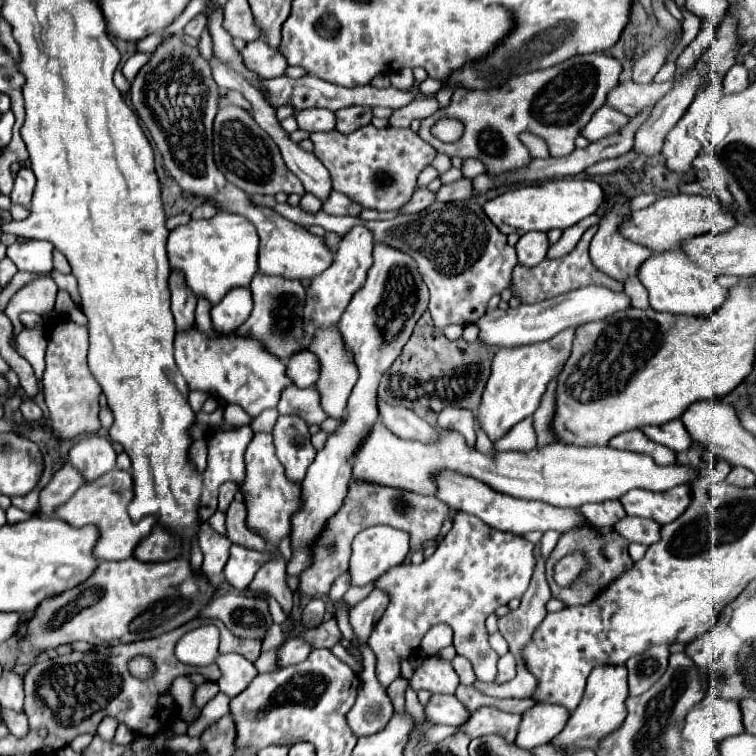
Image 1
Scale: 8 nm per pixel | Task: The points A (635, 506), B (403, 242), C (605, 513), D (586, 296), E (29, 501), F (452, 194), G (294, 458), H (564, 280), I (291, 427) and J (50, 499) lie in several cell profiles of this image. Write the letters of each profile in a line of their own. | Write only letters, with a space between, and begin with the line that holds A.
A
B
C
D
E
F
G I
H
J

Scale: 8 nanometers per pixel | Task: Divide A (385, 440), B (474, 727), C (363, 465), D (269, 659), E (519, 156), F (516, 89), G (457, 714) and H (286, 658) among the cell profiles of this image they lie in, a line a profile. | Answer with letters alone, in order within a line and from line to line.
A C
B
D
E F
G
H

